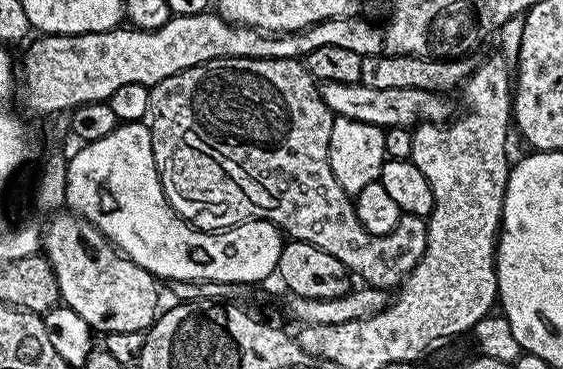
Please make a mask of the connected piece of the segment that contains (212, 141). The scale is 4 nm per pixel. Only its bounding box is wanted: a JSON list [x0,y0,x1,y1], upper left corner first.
[146,59,427,291]

